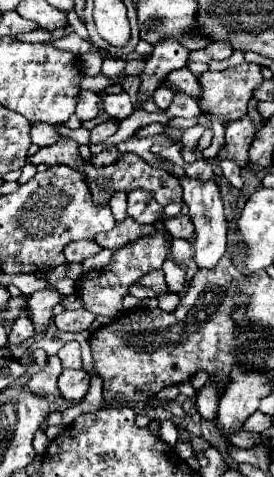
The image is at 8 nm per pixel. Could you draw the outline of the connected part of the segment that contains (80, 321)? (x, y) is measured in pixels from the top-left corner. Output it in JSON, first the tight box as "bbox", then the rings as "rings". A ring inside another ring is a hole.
{"bbox":[55,309,95,333],"rings":[[[85,309],[81,311],[63,311],[55,317],[55,325],[57,329],[61,331],[71,331],[71,333],[77,333],[77,331],[85,331],[91,327],[95,315],[93,313],[87,313]]]}

